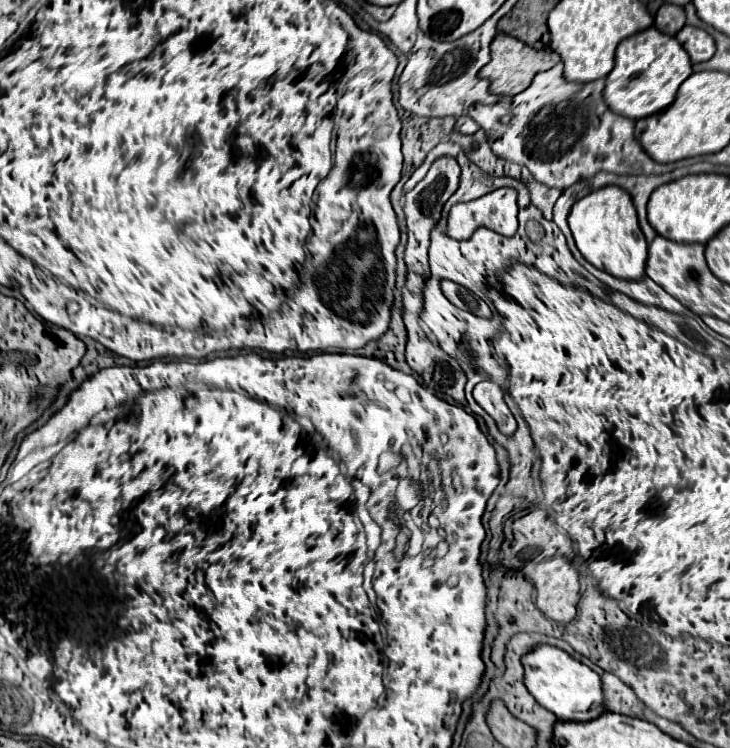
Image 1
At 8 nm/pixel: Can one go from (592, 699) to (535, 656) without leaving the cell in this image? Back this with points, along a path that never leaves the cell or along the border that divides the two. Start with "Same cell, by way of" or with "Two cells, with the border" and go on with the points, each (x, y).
Same cell, by way of (561, 678)

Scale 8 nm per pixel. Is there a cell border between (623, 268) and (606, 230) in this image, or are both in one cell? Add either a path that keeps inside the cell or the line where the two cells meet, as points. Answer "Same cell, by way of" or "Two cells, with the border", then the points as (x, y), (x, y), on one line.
Same cell, by way of (611, 253)

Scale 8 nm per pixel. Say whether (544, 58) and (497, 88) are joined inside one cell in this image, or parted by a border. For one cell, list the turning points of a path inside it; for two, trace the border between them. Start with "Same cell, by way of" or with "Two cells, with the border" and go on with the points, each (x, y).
Same cell, by way of (518, 68)

